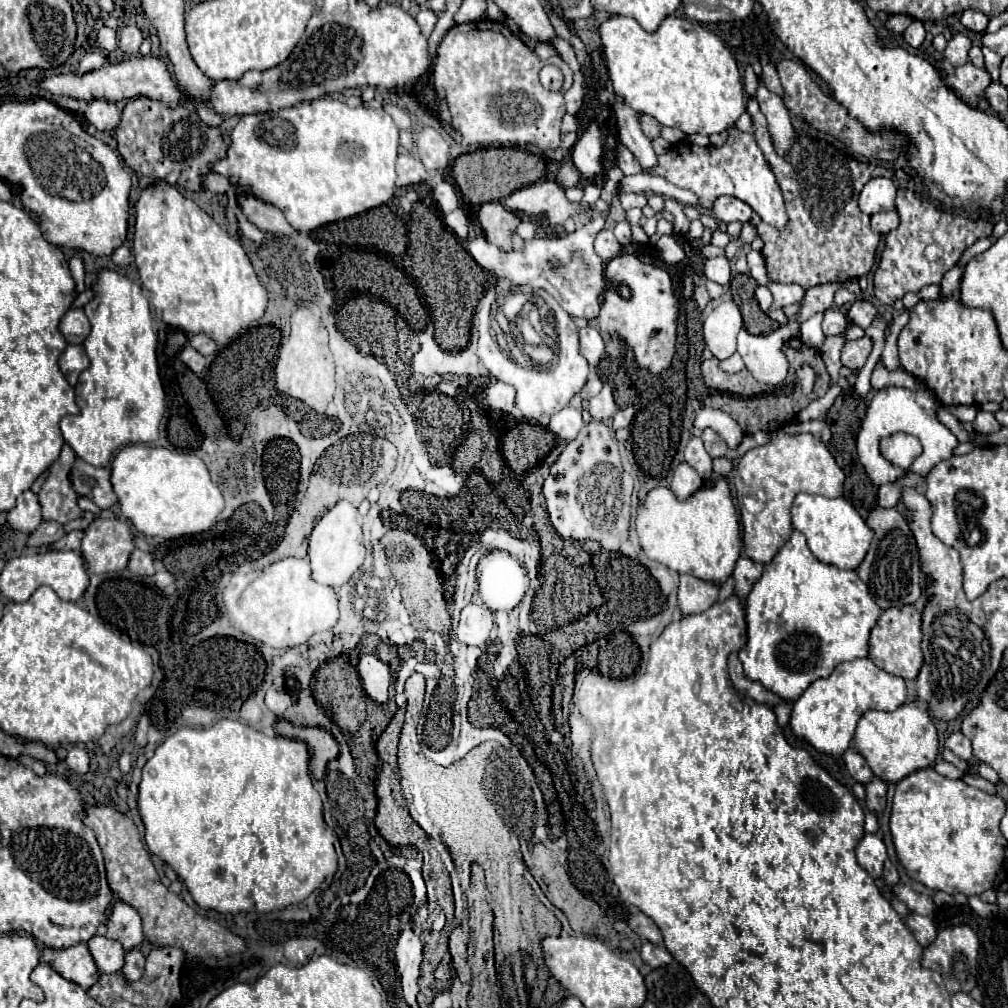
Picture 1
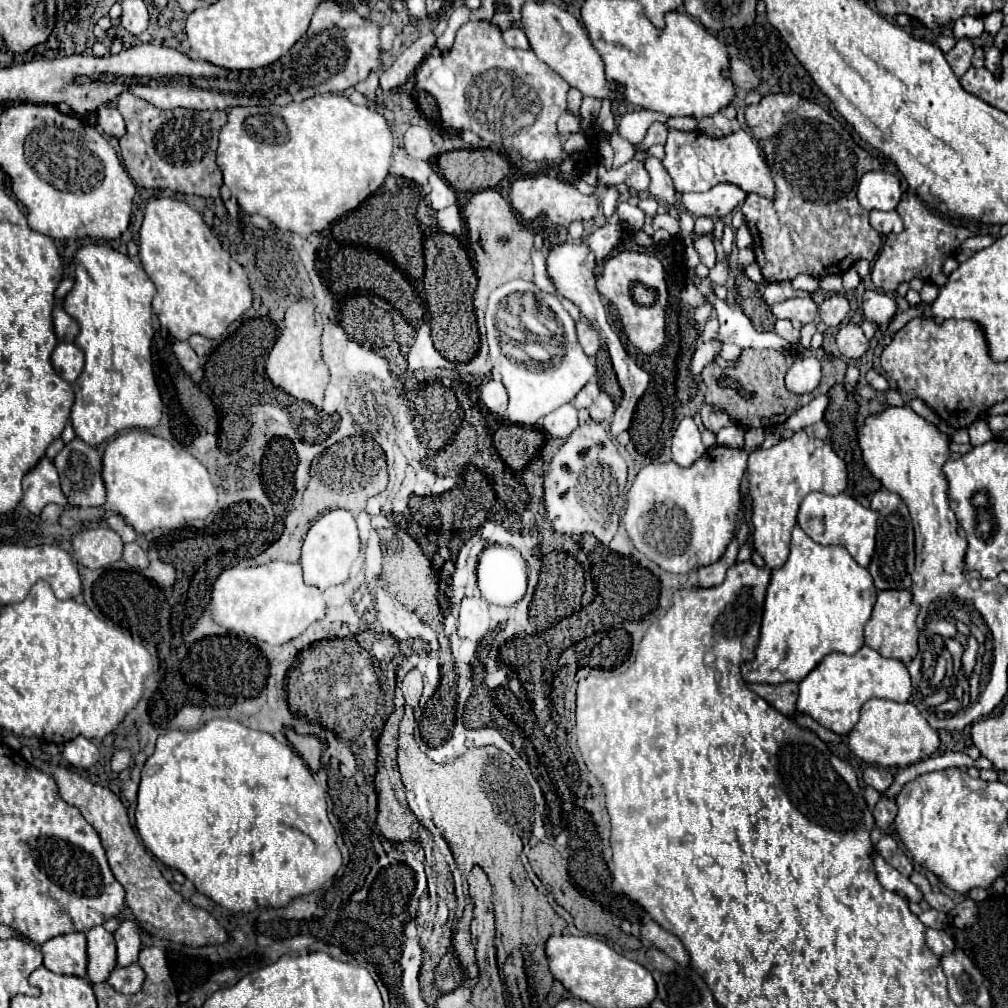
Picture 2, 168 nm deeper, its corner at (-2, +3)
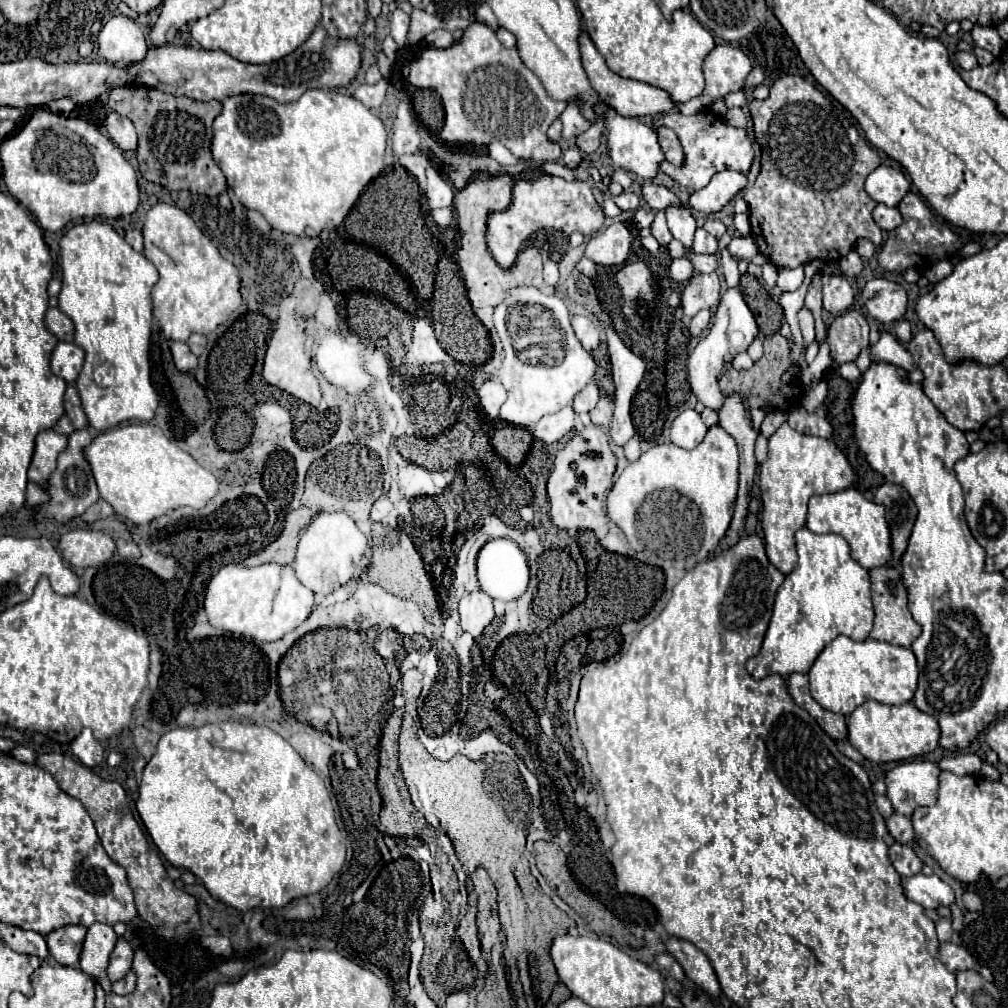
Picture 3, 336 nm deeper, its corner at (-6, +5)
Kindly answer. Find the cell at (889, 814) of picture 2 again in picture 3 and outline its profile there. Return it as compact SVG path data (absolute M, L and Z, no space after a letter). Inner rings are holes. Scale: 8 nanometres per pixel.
M895 812L895 814L887 820L887 828L889 828L889 834L891 834L899 844L915 846L913 826L911 826L911 820L909 820L907 816L901 816L901 814Z

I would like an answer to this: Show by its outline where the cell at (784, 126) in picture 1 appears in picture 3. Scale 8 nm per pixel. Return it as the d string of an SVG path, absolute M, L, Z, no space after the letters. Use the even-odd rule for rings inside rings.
M717 44L711 54L707 54L703 62L705 74L705 90L699 98L693 98L687 104L679 104L679 112L683 114L697 114L701 110L711 108L713 100L743 90L745 78L751 72L751 62L743 54L743 50L731 44Z

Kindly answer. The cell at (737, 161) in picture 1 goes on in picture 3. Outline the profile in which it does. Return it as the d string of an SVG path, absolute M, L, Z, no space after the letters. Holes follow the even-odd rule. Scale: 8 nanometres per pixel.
M673 110L673 112L667 112L667 114L659 114L653 120L651 126L653 128L667 126L667 128L675 130L675 134L679 136L679 140L683 144L683 150L685 150L685 164L681 168L677 168L677 166L671 166L669 162L663 162L661 168L671 180L675 180L675 182L679 182L679 184L683 184L691 190L701 190L703 186L707 186L711 176L719 170L731 168L731 170L739 170L739 172L745 174L751 168L753 146L747 138L745 130L729 126L721 118L713 118L711 110L703 110L703 112L697 112L693 116L685 116L677 110Z

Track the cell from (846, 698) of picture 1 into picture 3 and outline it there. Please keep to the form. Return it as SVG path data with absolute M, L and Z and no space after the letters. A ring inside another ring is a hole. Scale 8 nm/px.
M837 636L835 640L831 640L809 670L811 696L823 708L843 716L849 716L857 706L861 706L869 698L881 698L881 704L911 702L917 690L917 678L919 668L911 648L895 646L873 638L855 642L847 636Z

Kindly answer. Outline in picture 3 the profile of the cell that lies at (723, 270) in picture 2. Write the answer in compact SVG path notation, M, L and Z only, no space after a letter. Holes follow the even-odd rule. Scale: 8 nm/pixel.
M717 272L701 274L689 286L685 286L681 296L681 308L687 318L693 318L699 310L717 306L721 298L721 280Z

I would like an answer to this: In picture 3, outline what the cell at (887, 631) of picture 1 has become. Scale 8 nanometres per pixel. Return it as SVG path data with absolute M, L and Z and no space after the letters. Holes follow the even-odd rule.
M891 566L871 568L869 578L871 578L873 606L875 606L875 624L871 630L871 638L909 648L913 644L913 640L921 634L921 626L913 620L911 612L907 610L907 590L905 590L899 568L891 568Z

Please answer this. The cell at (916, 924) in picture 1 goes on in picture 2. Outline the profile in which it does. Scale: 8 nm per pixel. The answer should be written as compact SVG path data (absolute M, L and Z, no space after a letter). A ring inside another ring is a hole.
M927 928L925 932L925 940L927 940L927 946L933 950L935 956L943 956L945 952L951 952L955 948L955 942L953 938L943 932L943 930L933 930L933 928Z

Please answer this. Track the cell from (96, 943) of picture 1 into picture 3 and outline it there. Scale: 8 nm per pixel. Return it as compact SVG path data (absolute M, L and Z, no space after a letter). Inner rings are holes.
M97 922L91 928L87 928L87 936L79 958L79 968L89 976L99 978L105 994L111 994L111 982L105 970L107 970L109 954L115 948L115 942L117 942L117 934L113 932L113 928L109 924Z

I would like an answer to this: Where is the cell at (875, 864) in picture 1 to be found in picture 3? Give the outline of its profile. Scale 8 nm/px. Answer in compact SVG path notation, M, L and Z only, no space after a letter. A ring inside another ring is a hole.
M915 874L911 878L903 878L903 888L909 900L921 904L923 908L939 908L951 906L955 902L955 894L949 884L945 884L939 876L931 874Z

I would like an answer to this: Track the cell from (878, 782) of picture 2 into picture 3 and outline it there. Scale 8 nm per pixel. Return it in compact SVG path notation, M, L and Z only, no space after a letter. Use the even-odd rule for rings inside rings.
M913 760L897 764L885 776L887 798L895 812L911 818L915 808L935 804L941 768L929 760Z

